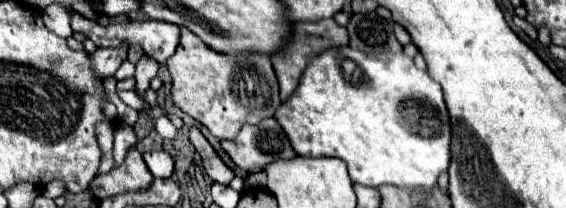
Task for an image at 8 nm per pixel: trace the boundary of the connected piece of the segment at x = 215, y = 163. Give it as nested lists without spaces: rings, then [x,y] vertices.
[[[193,127],[189,137],[191,137],[191,143],[195,145],[197,153],[203,157],[203,169],[211,177],[211,181],[229,185],[231,179],[235,177],[235,173],[221,161],[221,157],[215,153],[215,149],[209,145],[209,141],[203,137],[203,133],[197,127]]]

